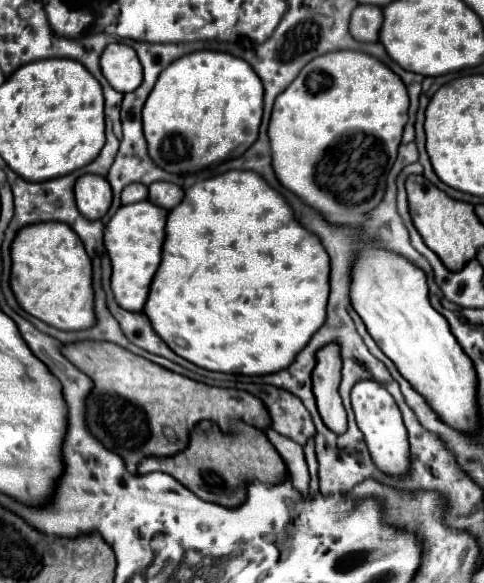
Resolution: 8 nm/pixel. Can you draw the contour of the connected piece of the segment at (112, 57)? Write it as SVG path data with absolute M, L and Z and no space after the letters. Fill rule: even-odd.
M107 44L101 54L101 72L117 92L133 92L143 80L143 68L135 50L127 44Z

